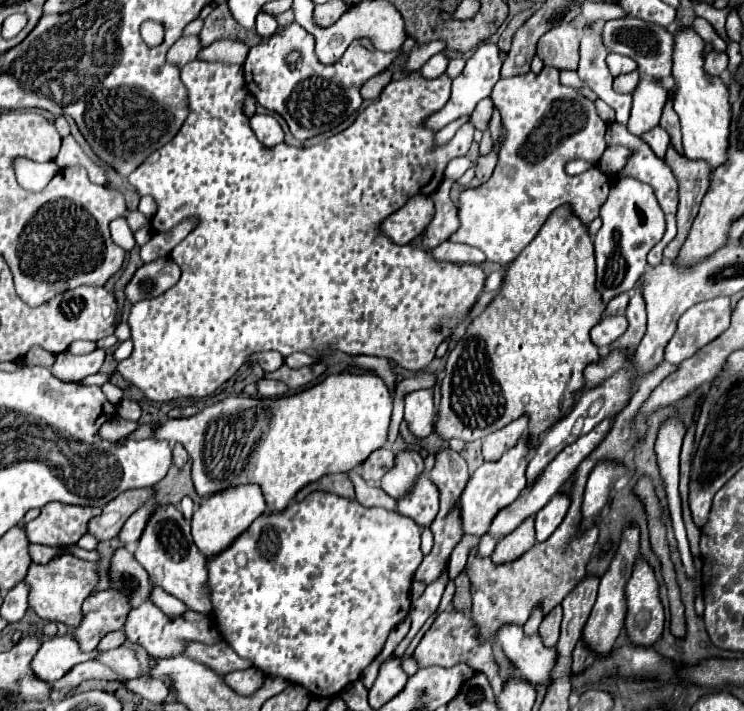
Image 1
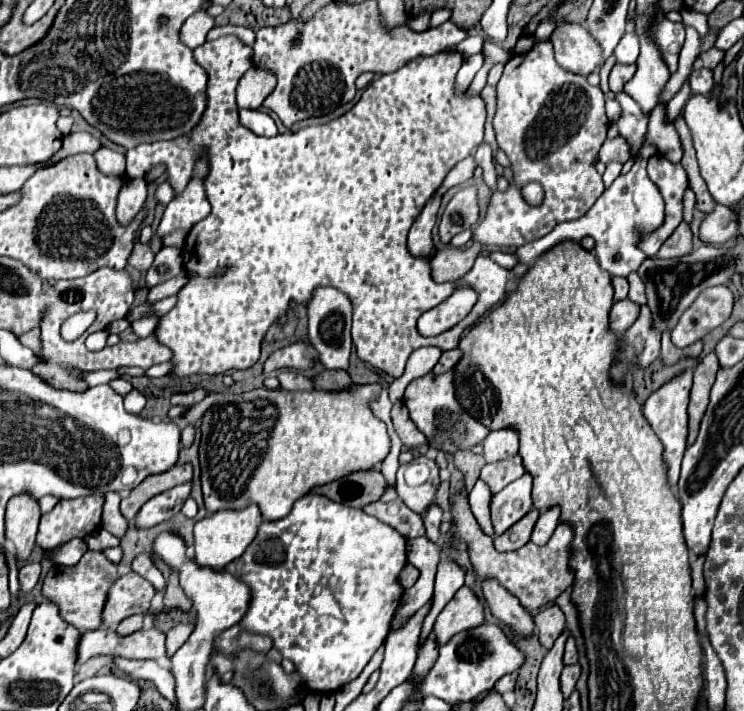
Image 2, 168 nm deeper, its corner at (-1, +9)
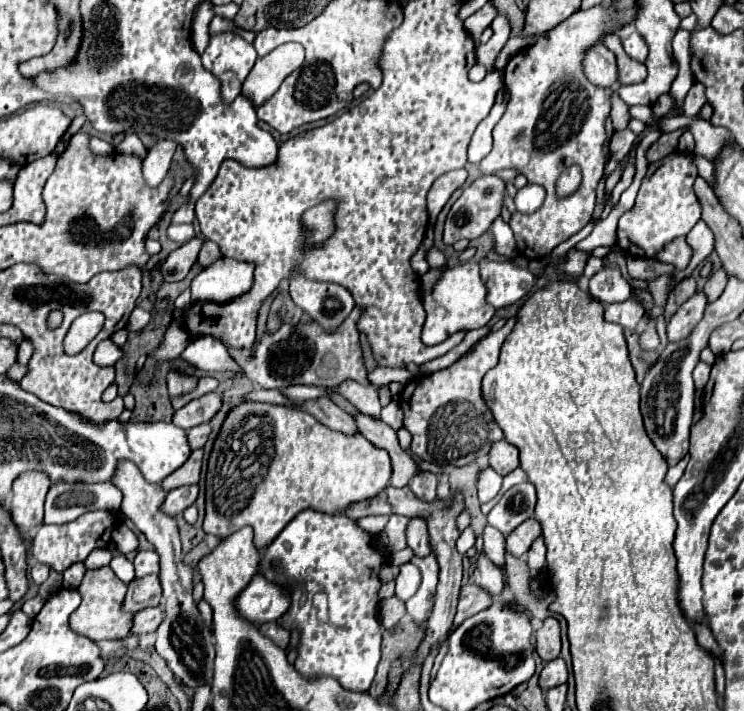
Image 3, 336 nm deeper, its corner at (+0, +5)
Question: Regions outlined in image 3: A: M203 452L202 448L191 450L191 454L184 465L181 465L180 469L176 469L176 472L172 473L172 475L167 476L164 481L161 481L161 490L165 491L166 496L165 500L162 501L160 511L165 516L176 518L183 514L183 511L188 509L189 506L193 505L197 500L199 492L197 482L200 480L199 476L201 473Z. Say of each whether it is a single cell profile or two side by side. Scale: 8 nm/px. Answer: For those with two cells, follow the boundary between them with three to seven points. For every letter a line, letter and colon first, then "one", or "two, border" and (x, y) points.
A: two, border (196, 484), (177, 486), (165, 493)

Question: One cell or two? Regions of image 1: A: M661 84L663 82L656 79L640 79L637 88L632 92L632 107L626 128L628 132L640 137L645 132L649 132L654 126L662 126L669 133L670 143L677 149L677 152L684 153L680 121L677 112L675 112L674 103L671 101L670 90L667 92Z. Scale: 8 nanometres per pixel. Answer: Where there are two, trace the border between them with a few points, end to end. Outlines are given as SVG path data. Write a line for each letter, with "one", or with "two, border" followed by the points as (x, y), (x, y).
A: two, border (669, 95), (662, 107), (658, 125)

